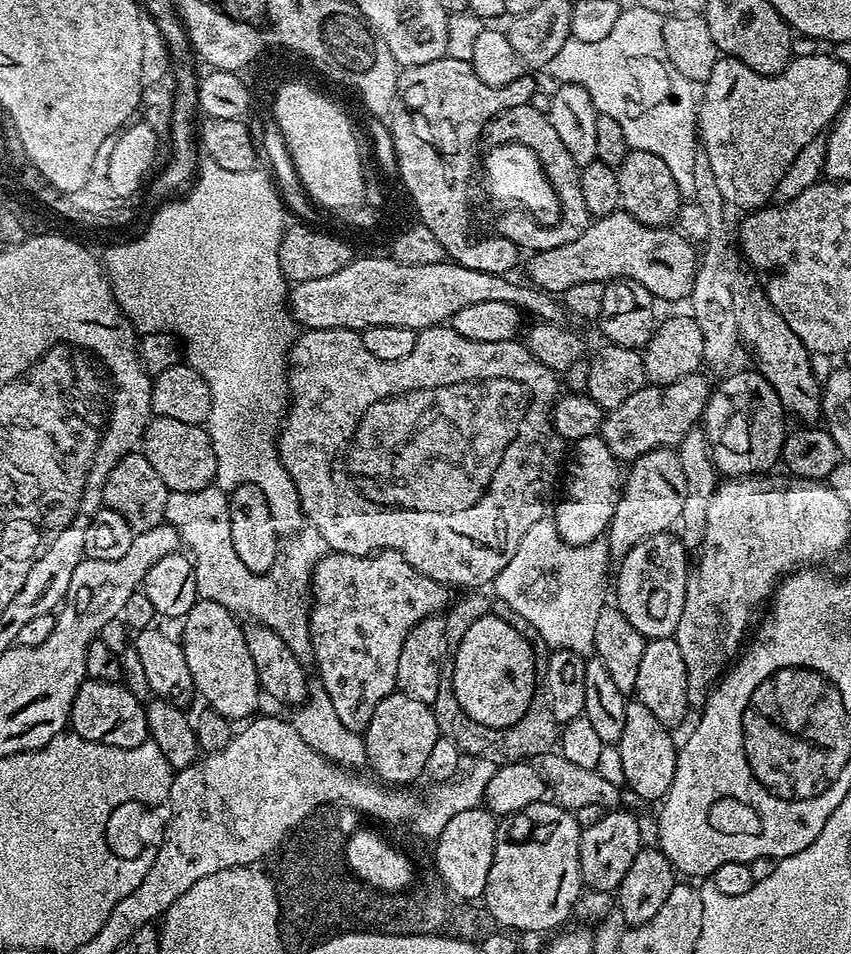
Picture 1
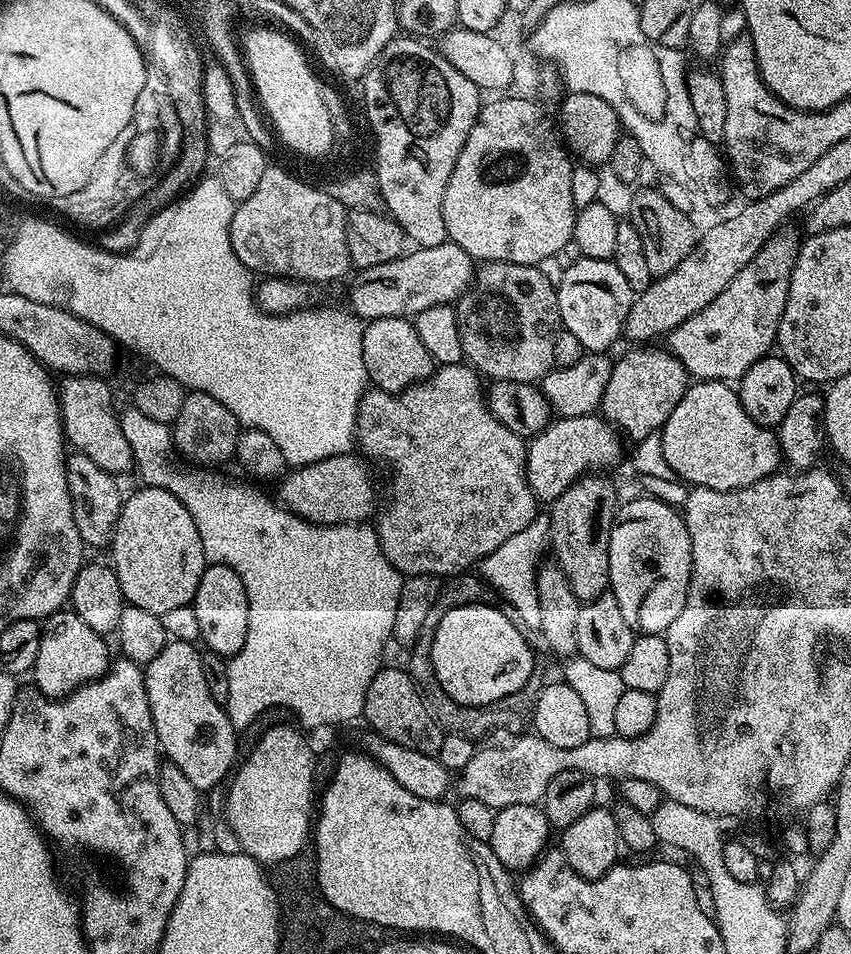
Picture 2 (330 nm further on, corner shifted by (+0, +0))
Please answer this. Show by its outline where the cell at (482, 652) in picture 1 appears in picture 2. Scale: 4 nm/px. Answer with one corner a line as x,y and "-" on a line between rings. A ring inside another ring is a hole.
479,602
450,609
437,624
432,648
434,674
443,690
467,708
496,703
522,688
531,676
534,650
519,632
517,621
505,612

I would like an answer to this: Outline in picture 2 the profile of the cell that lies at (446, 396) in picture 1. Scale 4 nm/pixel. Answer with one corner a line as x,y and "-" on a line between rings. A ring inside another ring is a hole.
467,363
446,364
437,367
427,380
413,384
405,388
403,392
381,392
379,390
368,390
361,395
356,406
356,427
354,429
354,440
359,451
365,457
373,456
376,460
385,460
392,467
392,501
384,508
380,517
375,517
374,531
376,539
380,542
382,554
392,563
393,567
405,577
409,576
438,576
441,578
453,577
457,574
467,573
471,564
479,565
506,538
514,538
518,530
522,530
538,515
538,501
532,493
532,487
528,484
528,477
524,470
524,457
526,455
526,444
521,433
510,430
498,422
498,418
489,408
486,399
486,388
480,385
481,373

